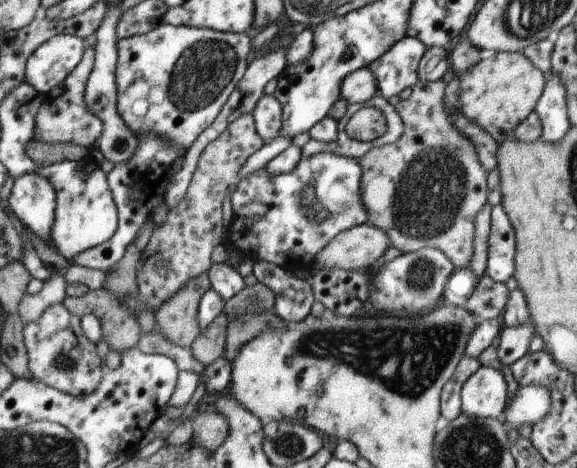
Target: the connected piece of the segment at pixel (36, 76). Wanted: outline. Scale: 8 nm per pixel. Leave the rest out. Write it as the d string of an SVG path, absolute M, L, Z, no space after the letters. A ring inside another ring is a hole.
M54 36L28 59L26 81L39 93L47 95L76 70L88 51L86 42L79 36Z

